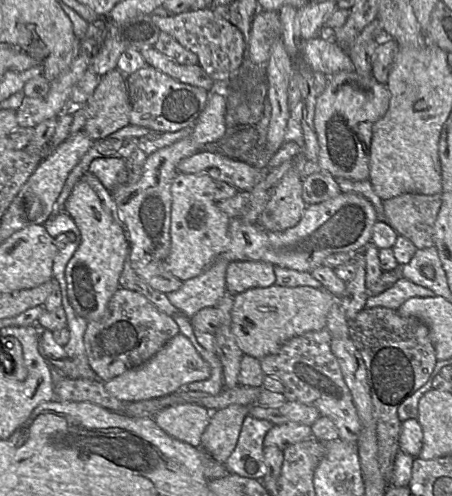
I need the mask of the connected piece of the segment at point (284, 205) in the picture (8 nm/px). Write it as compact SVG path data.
M303 139L302 151L293 159L293 166L275 186L273 193L260 214L257 224L266 231L281 232L298 224L307 205L302 198L302 179L300 172L303 170L306 159L306 140Z

